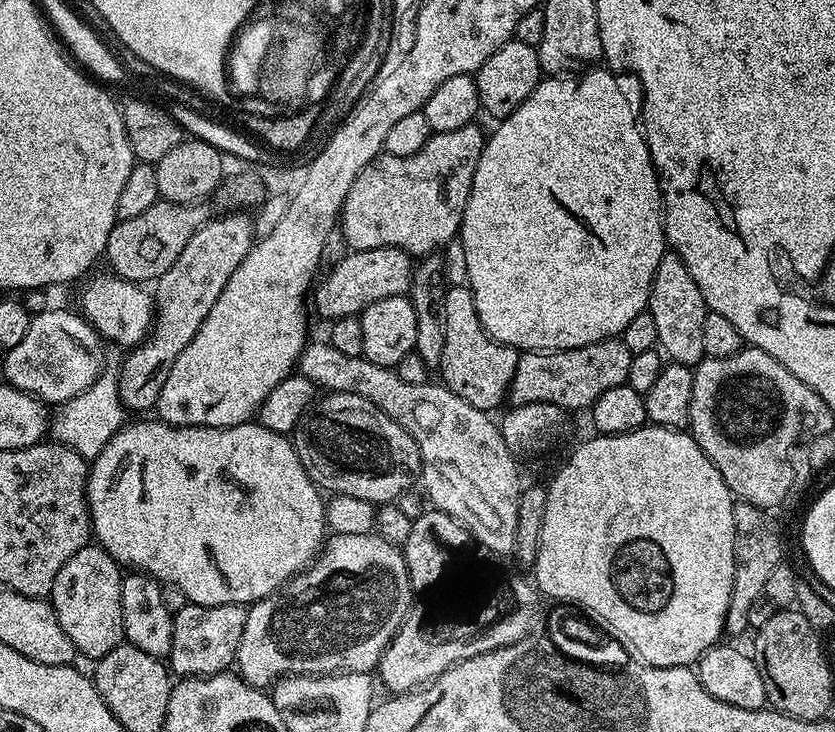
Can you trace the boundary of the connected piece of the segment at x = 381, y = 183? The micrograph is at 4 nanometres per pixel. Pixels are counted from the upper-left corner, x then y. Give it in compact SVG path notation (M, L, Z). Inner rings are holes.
M473 122L462 126L462 130L437 132L418 150L406 158L381 154L360 171L354 186L346 194L346 202L340 209L339 231L344 234L345 245L361 252L375 248L401 248L413 258L433 255L443 244L457 239L464 207L470 198L474 182L474 170L478 170L478 158L484 149L486 132Z

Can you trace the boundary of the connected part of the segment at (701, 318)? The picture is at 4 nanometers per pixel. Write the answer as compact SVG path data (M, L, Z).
M665 251L659 260L646 311L654 314L654 323L658 329L658 345L671 363L695 366L705 359L702 322L706 322L708 307L704 305L698 282L694 282L685 263L674 251Z

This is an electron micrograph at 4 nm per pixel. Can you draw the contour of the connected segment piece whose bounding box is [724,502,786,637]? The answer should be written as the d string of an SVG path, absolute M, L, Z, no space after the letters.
M743 502L733 503L732 509L736 531L734 542L736 569L734 570L734 590L730 590L730 606L724 623L725 633L729 637L740 636L744 631L749 631L750 610L755 604L761 603L770 574L774 574L774 568L786 556L784 555L784 540L780 537L775 522L768 517L771 515L765 509Z

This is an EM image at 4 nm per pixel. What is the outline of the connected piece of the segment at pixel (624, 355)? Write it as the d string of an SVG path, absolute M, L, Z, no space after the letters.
M618 338L590 342L590 346L559 350L528 350L518 358L514 378L506 397L509 405L524 403L553 403L567 410L591 409L592 403L606 390L627 384L632 352Z

